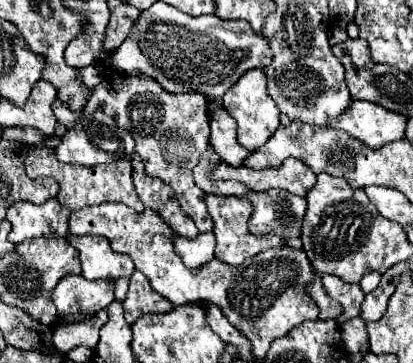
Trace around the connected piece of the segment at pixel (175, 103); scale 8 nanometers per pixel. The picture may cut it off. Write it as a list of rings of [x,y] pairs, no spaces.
[[[138,74],[130,76],[108,76],[98,86],[90,90],[90,96],[86,98],[86,104],[80,112],[68,110],[68,104],[62,104],[60,98],[52,104],[56,120],[72,128],[72,124],[78,124],[82,118],[92,116],[94,112],[104,112],[116,120],[116,124],[122,130],[128,130],[136,134],[136,154],[144,160],[146,172],[152,178],[164,180],[174,192],[182,206],[182,210],[194,220],[196,228],[200,232],[212,230],[212,218],[208,216],[206,204],[204,204],[204,192],[194,184],[192,170],[198,164],[200,156],[208,148],[208,124],[206,118],[206,98],[200,94],[170,94],[164,92],[164,88],[150,76],[144,74],[144,80]]]

